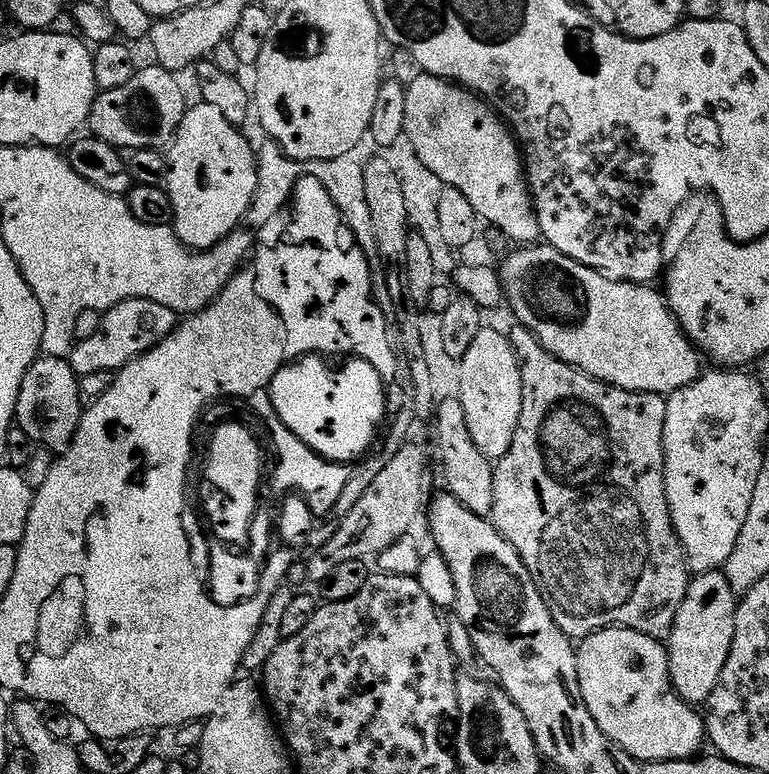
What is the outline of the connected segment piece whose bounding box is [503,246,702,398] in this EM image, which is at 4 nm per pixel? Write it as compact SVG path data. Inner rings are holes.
M524 246L508 260L508 276L503 277L504 292L506 295L507 307L512 307L514 315L520 319L519 323L527 328L544 349L550 354L554 354L554 358L558 358L562 362L570 365L572 368L578 369L580 372L585 372L591 376L593 380L598 380L602 384L611 384L614 388L621 388L626 392L638 392L650 396L663 396L665 398L672 393L689 388L691 384L696 383L702 375L700 369L700 360L702 361L701 353L697 352L695 344L689 340L688 336L680 328L680 322L677 313L672 313L668 309L668 304L655 292L655 287L645 286L643 284L624 284L621 280L611 280L606 278L600 272L595 272L592 268L582 266L578 262L574 262L570 258L566 258L560 253L557 248L551 246Z

